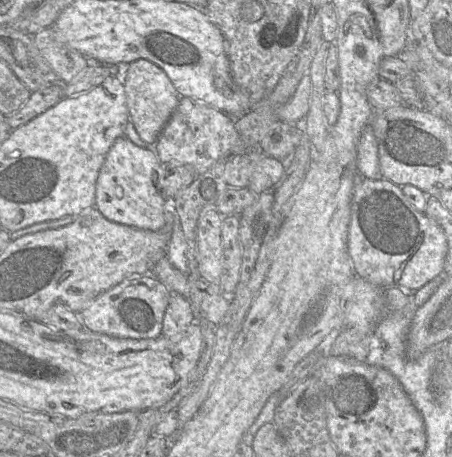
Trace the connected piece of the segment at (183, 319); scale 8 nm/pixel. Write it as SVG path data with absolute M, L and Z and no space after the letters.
M171 292L162 326L162 334L171 337L185 331L193 322L195 315L189 301L182 295Z

